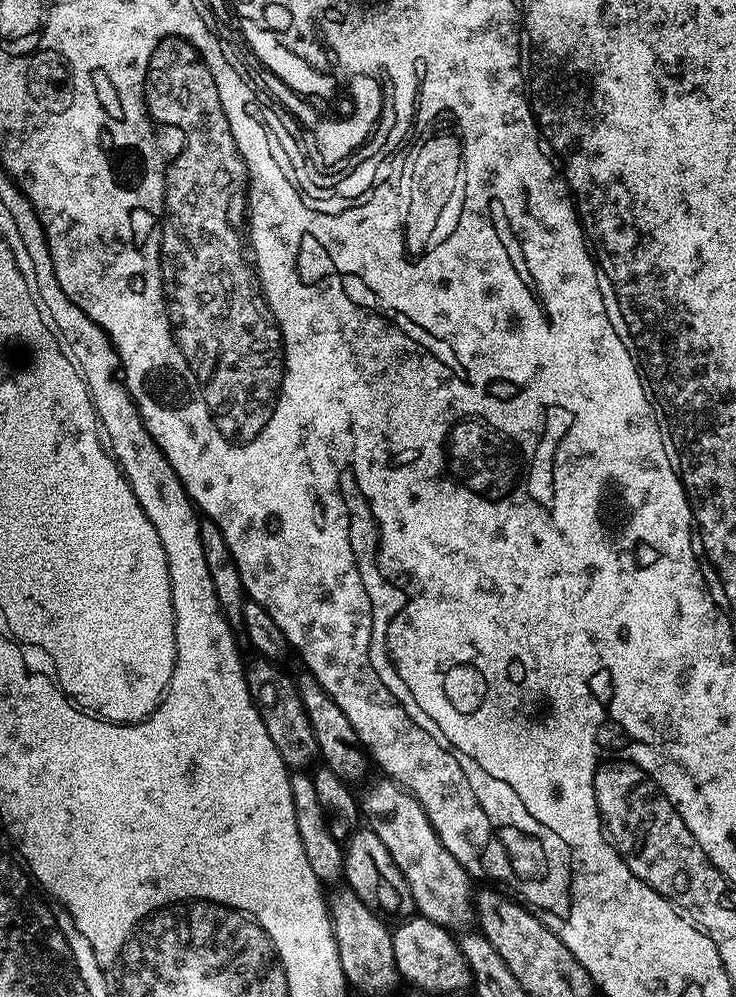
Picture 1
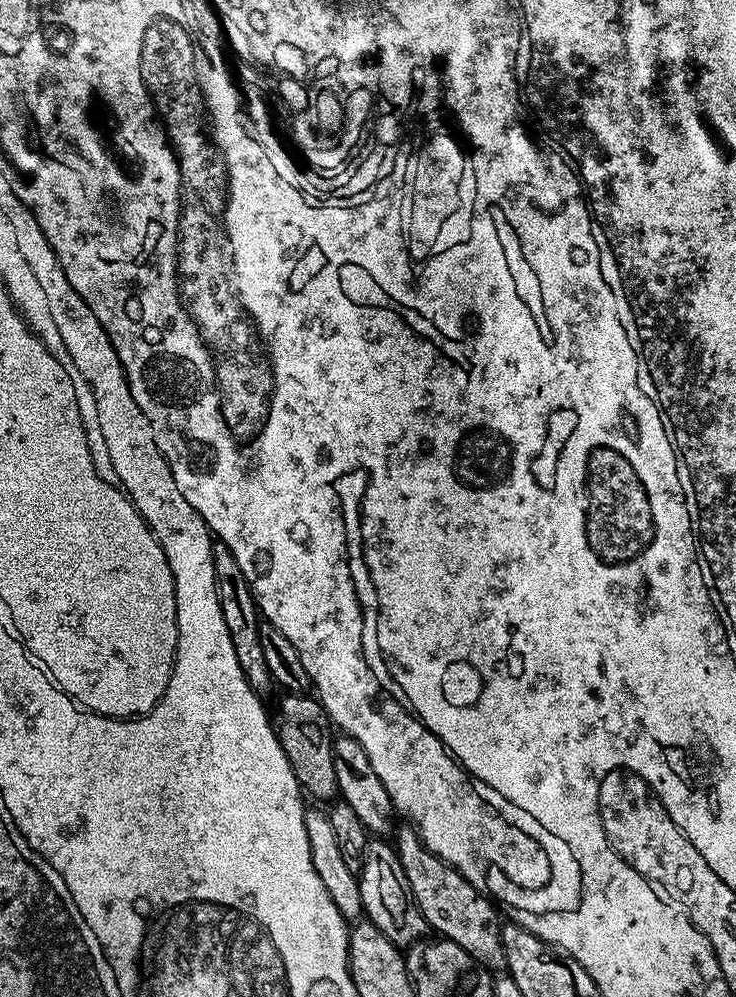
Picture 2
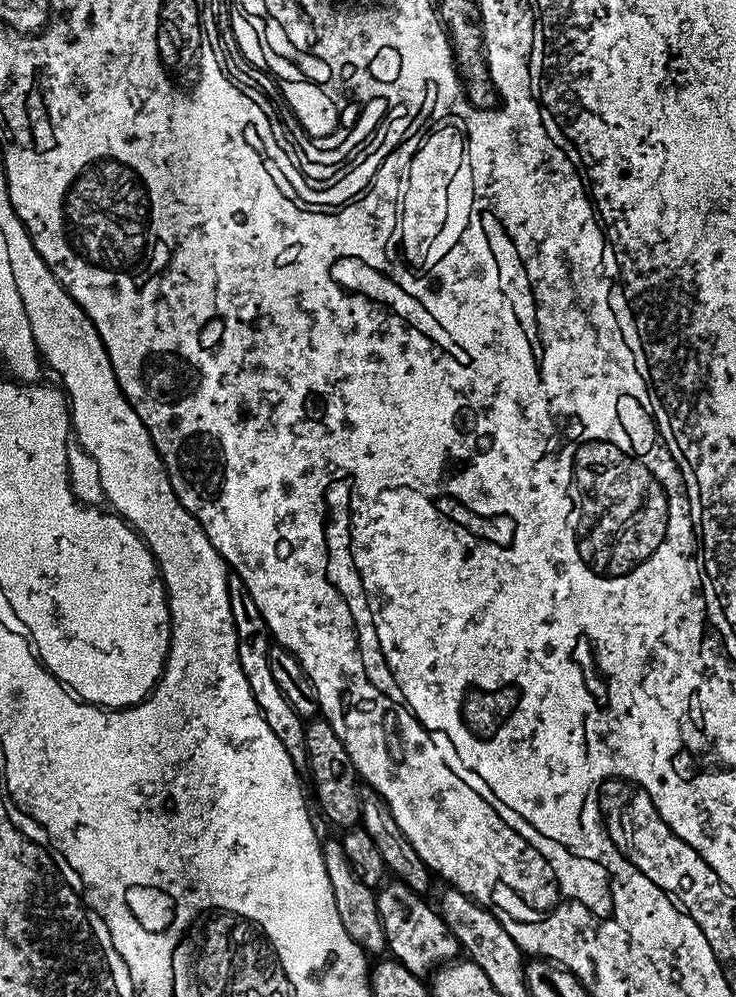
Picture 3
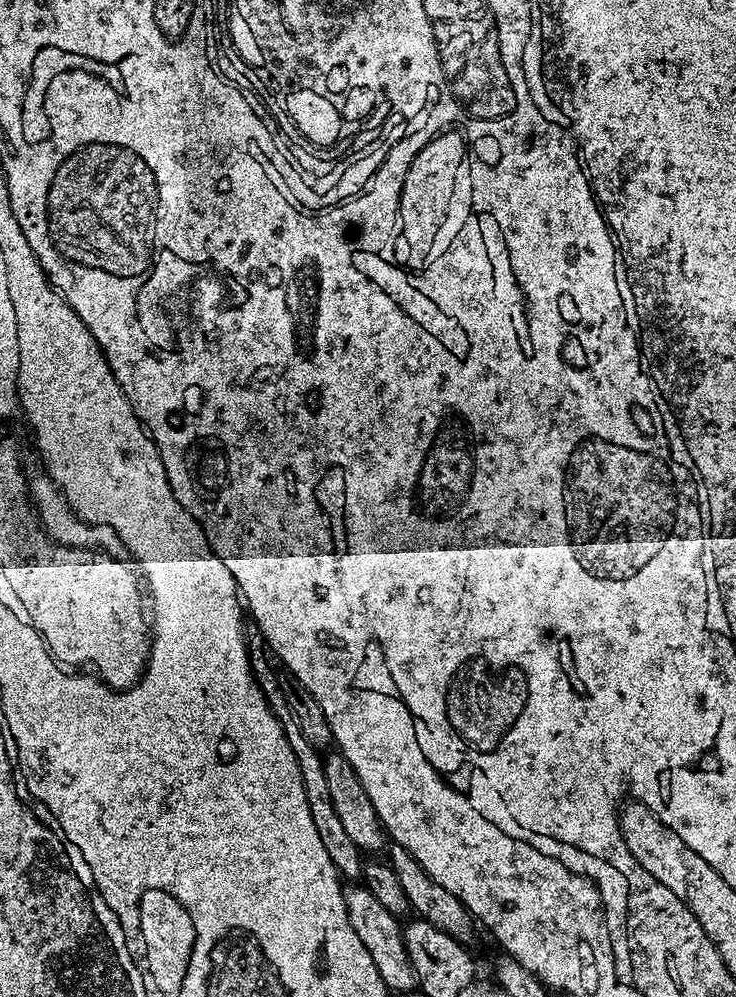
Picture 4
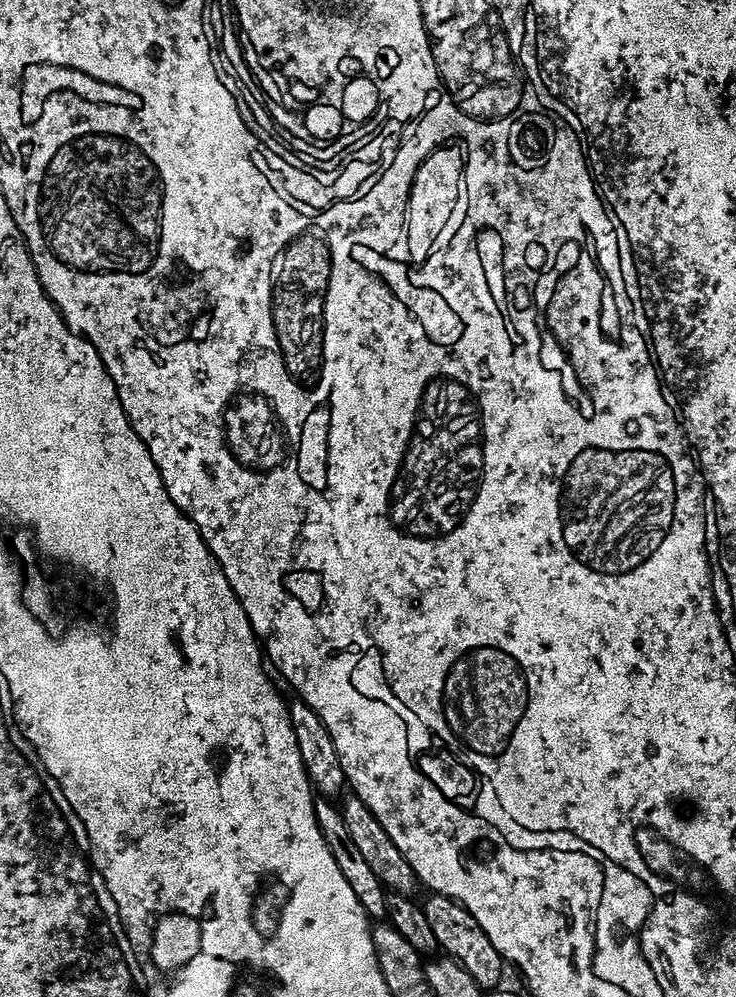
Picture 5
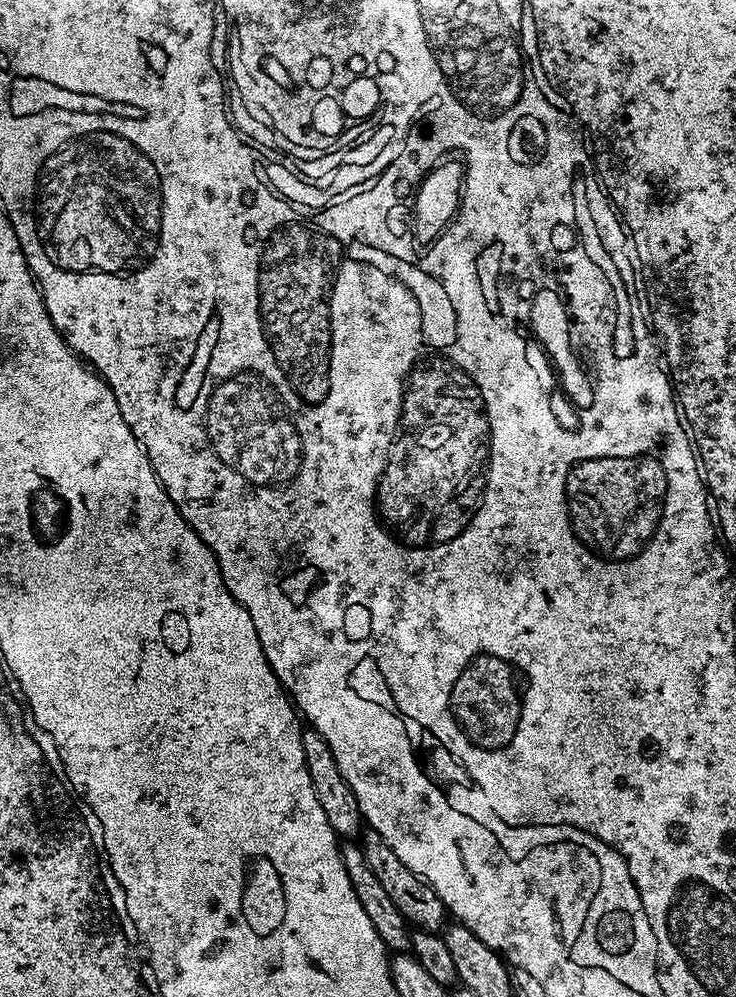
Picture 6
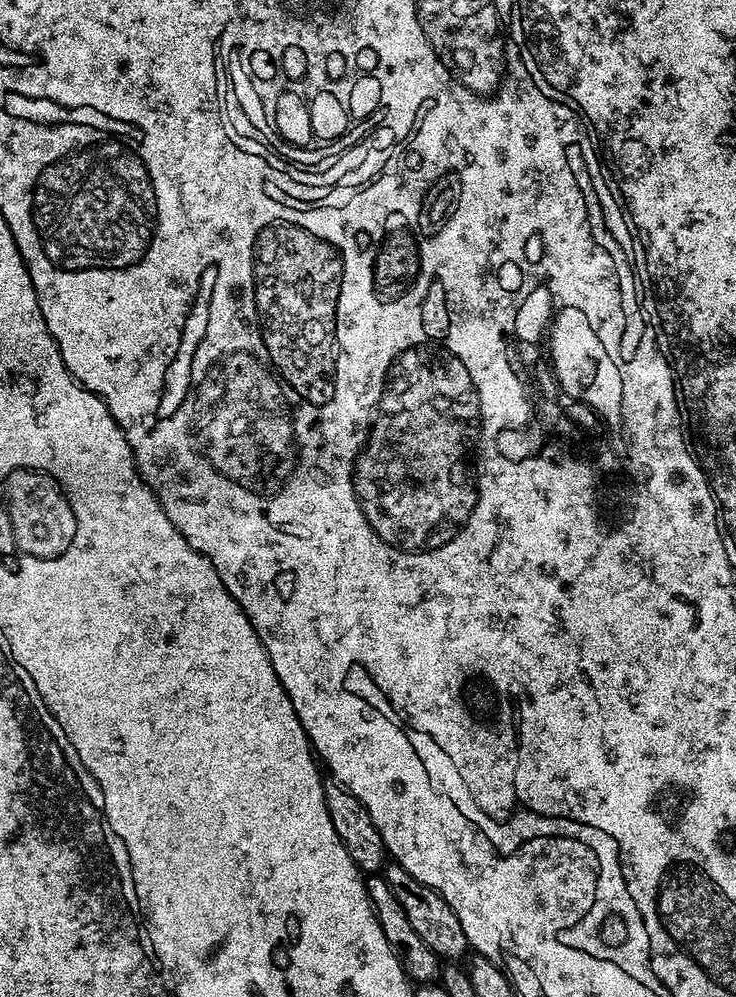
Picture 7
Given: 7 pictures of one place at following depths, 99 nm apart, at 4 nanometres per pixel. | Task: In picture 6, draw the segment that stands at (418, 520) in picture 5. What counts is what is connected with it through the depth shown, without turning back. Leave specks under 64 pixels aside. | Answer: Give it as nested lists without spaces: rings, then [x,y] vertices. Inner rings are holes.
[[[432,354],[427,358],[421,359],[416,367],[408,373],[404,390],[404,401],[402,402],[402,410],[400,411],[398,435],[392,442],[392,449],[388,451],[388,461],[384,467],[383,474],[380,475],[380,484],[376,488],[374,503],[378,509],[379,519],[383,521],[388,531],[391,532],[397,540],[414,548],[427,548],[433,544],[445,544],[446,542],[450,542],[470,521],[472,521],[472,514],[477,511],[478,505],[482,499],[486,469],[488,466],[489,447],[490,433],[488,431],[488,413],[484,410],[484,399],[476,383],[474,383],[457,364],[453,364],[451,360],[446,360],[439,354]]]

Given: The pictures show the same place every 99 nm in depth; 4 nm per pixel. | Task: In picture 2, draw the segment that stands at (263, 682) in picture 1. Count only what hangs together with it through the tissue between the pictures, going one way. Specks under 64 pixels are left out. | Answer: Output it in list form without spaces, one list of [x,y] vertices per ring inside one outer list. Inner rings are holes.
[[[284,694],[281,697],[276,712],[274,708],[274,727],[301,789],[316,799],[313,801],[335,801],[338,796],[338,774],[334,772],[334,736],[328,733],[330,721],[326,710],[312,694]]]

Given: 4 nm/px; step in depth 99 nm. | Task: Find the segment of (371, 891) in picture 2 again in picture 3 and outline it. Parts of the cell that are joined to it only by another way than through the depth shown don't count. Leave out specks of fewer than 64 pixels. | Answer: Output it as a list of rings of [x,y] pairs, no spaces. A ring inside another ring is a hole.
[[[399,882],[385,883],[376,892],[378,914],[382,918],[382,930],[391,959],[406,966],[410,974],[428,978],[437,968],[455,961],[461,955],[462,949],[458,938],[454,938],[450,926],[446,926],[439,911],[433,905],[431,908],[424,899],[421,893],[410,890],[410,886]]]

